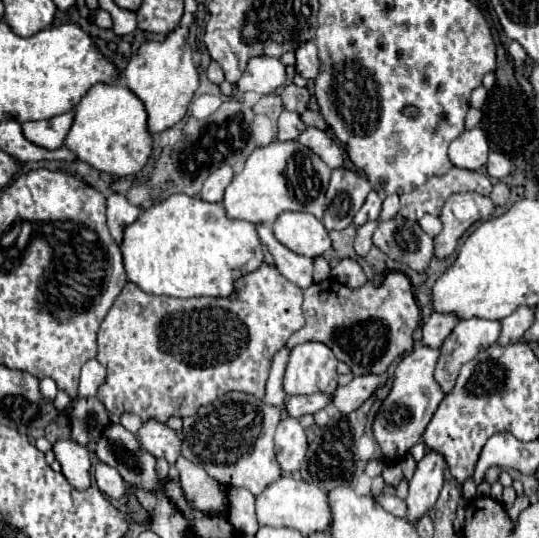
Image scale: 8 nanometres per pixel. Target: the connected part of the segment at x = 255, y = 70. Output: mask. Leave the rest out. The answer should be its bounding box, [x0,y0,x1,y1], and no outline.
[237,56,287,94]

